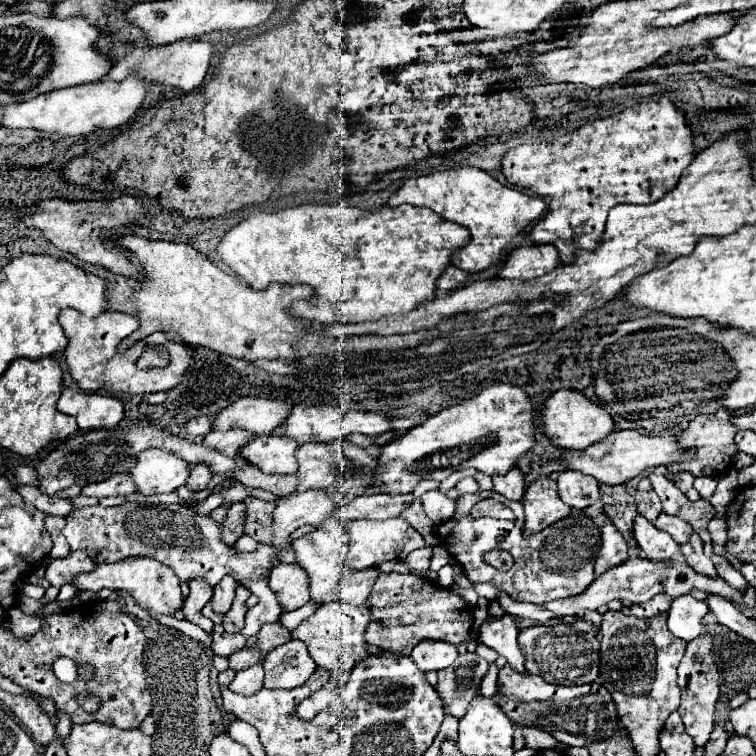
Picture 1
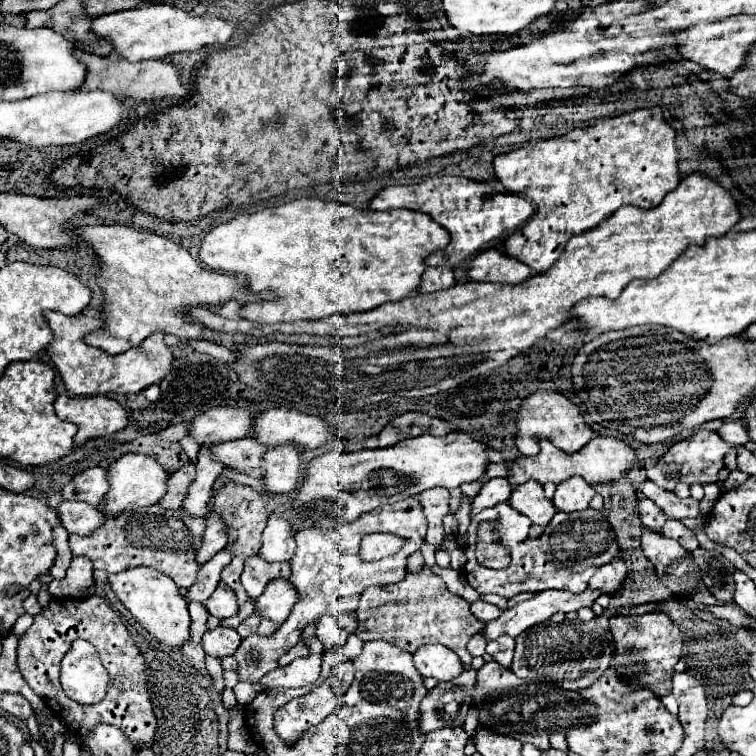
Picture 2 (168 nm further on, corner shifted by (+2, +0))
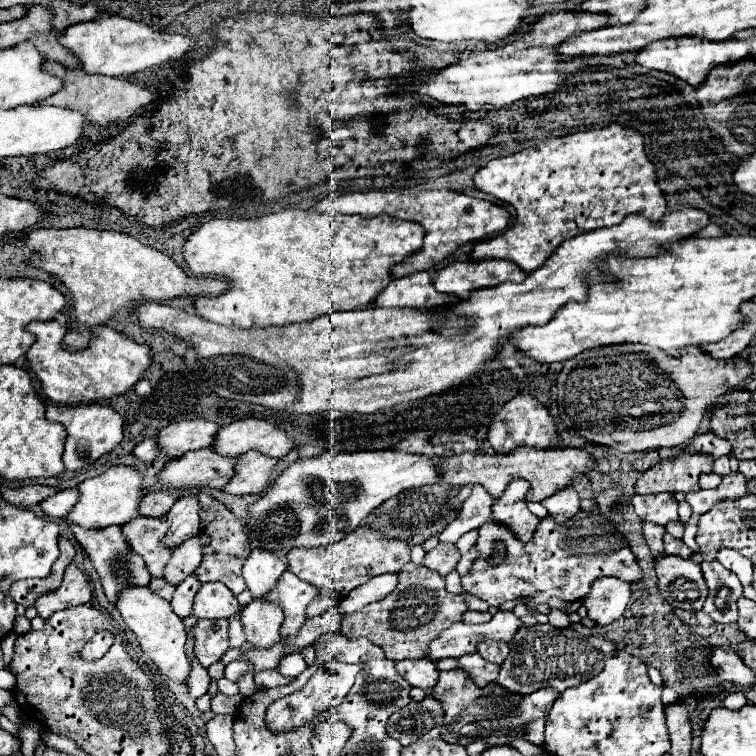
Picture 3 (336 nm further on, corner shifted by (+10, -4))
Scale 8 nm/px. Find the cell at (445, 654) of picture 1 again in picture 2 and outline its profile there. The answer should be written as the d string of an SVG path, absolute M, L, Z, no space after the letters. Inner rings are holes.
M430 644L414 652L414 666L422 676L432 676L436 680L452 680L462 672L462 662L450 648L442 644Z

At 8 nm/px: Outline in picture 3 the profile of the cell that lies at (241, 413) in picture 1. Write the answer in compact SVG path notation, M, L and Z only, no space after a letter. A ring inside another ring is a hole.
M182 420L162 428L156 436L158 448L168 458L180 458L190 450L208 448L218 432L218 424L208 420Z

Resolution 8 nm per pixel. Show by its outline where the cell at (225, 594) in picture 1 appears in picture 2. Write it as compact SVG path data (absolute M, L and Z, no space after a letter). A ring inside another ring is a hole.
M220 582L218 588L214 590L214 594L204 602L206 610L216 616L216 618L230 618L230 616L236 616L238 612L238 604L236 604L236 596L234 592L224 584Z

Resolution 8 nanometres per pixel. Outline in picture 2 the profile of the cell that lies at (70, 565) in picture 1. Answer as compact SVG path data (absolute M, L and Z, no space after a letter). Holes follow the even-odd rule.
M84 556L74 558L66 576L62 580L52 580L48 592L58 598L78 598L86 588L94 584L92 578L92 562Z

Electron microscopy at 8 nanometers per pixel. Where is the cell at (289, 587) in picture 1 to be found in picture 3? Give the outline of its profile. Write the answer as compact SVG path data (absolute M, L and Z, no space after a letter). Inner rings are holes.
M252 600L242 612L240 622L244 624L246 642L252 648L272 648L280 642L280 624L284 620L282 610L268 600Z

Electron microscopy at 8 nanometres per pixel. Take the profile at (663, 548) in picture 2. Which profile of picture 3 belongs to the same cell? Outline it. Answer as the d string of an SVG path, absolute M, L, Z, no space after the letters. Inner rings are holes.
M660 556L660 558L656 558L656 574L658 574L658 580L660 580L660 588L668 588L678 578L686 578L690 582L700 584L702 586L700 608L702 608L708 594L706 594L706 584L704 584L700 564L696 564L694 560L684 560L680 556Z

